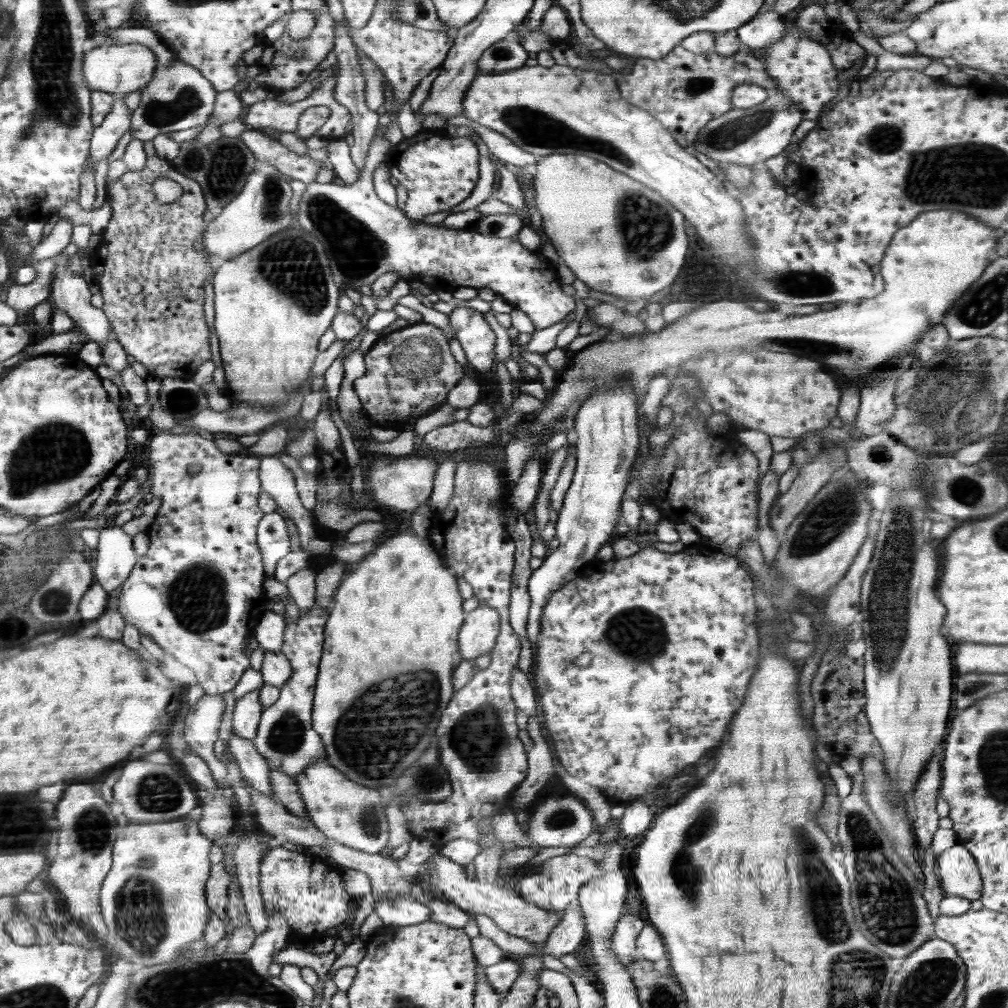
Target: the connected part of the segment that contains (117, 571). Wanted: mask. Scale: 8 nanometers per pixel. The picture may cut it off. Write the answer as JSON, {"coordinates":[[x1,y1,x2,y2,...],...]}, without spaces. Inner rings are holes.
{"coordinates":[[106,526,101,531,95,577,112,594,118,593,132,577,141,560,134,546,134,537,123,527]]}

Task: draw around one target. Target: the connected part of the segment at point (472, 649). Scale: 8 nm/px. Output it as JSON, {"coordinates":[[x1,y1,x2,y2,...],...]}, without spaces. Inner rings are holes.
{"coordinates":[[484,604,467,616,467,623,459,630,459,651,463,660,472,661,494,650,502,624,499,612]]}

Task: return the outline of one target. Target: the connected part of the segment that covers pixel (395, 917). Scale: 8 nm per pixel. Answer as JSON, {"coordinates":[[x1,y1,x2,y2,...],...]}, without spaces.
{"coordinates":[[414,898,398,900,398,902,380,901,376,912,384,925,394,927,408,926,427,922,431,917,429,906,416,902]]}

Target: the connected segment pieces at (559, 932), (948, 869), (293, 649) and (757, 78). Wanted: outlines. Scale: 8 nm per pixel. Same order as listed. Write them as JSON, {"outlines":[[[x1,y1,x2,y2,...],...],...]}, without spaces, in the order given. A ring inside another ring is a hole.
{"outlines":[[[564,910,560,924,549,934,543,946,545,954,560,958,574,952,585,938,585,919,576,910]],[[957,842,936,858,941,888,946,895,960,895,972,901,983,894,983,879,975,855]],[[334,597,326,608,320,608,316,602,313,605,312,610,301,614,296,622,288,623,285,628,280,651,290,661,293,673,280,688,278,700,264,709,259,734,251,740,256,750,267,760,270,769,279,770,294,780,316,761,327,761,323,737,313,729,312,714,315,688,319,680,319,663,326,641,326,625,334,607]],[[564,39,553,43,548,50,555,59,555,64,575,67,580,70,596,70,600,74,611,75,622,92,622,98,632,106,639,107,654,115,667,131,678,141,679,146,687,148,694,145,699,131,711,120,723,116,734,108,731,97,736,88,744,84,776,89,776,82,768,75,767,66,762,56,754,55,754,50,740,48,735,55,724,56,714,52,696,54,682,45,675,46,666,57,660,60,639,58,635,60,630,74,614,71,606,63,593,57,585,60,580,57,580,48,569,46]]]}

